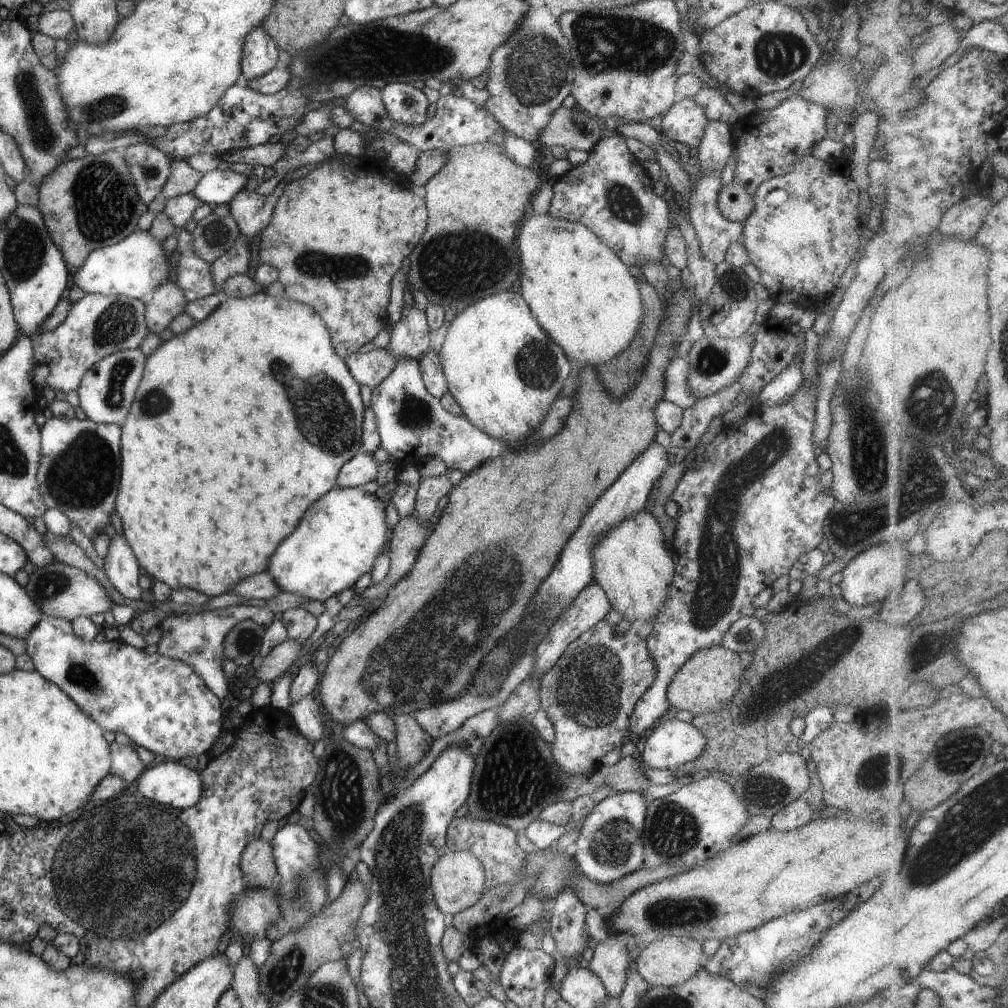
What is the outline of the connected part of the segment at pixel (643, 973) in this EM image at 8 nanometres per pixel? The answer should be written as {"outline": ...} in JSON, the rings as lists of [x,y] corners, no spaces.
{"outline":[[[663,937],[640,948],[635,961],[639,976],[652,987],[676,987],[691,978],[703,966],[702,943],[690,937]]]}

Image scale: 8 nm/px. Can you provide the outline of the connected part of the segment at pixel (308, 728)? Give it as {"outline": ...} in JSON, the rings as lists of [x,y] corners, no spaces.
{"outline":[[[306,695],[298,702],[288,704],[286,711],[293,719],[299,734],[304,736],[311,744],[321,739],[321,736],[323,736],[321,725],[325,720],[325,714],[313,695]]]}

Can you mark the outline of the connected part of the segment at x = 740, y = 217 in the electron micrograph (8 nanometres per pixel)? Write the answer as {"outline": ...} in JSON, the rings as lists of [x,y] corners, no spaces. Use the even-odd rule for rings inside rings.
{"outline":[[[735,182],[723,185],[718,190],[716,207],[720,215],[732,223],[742,223],[754,207],[752,195]]]}

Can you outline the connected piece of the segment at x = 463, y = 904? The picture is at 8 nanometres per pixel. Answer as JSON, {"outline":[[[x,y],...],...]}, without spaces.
{"outline":[[[446,851],[430,870],[431,890],[437,908],[448,918],[474,905],[484,893],[484,870],[479,860],[467,851]]]}

